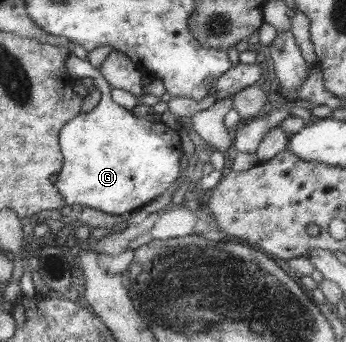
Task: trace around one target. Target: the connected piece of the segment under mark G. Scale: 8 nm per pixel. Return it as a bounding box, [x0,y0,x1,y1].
[55,54,182,215]

